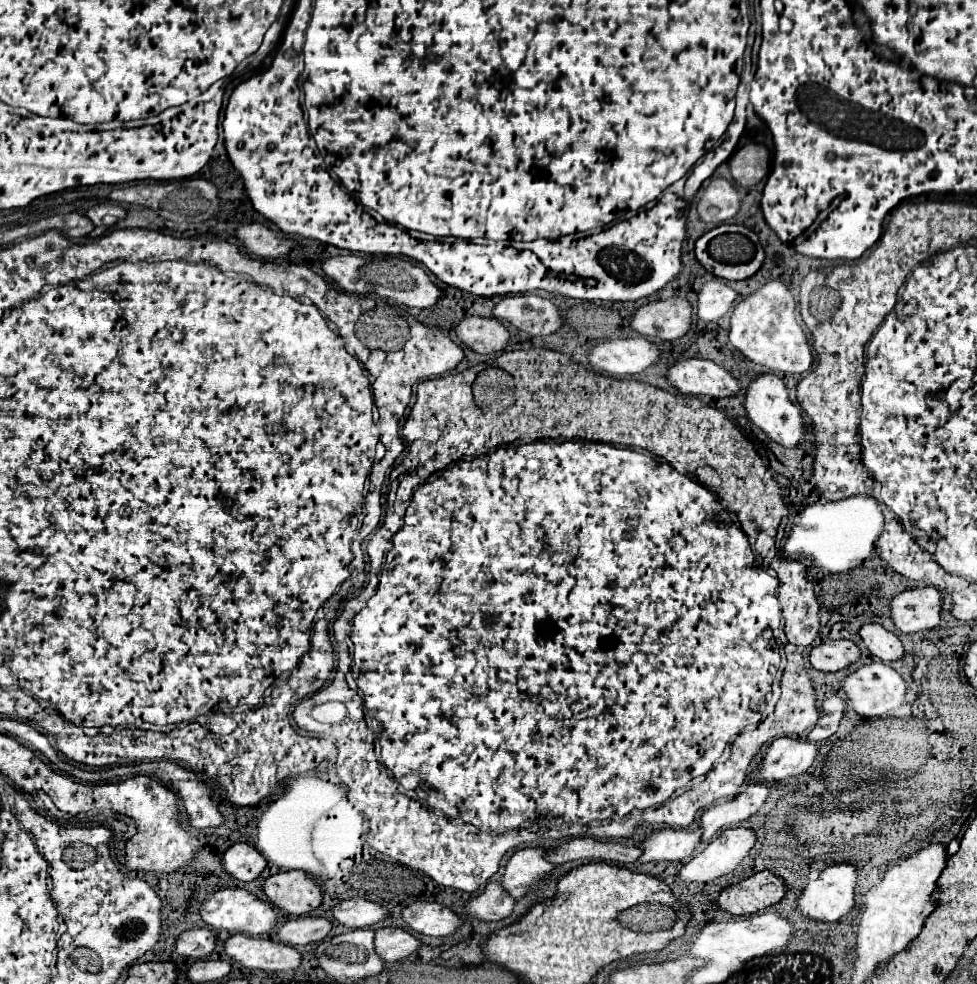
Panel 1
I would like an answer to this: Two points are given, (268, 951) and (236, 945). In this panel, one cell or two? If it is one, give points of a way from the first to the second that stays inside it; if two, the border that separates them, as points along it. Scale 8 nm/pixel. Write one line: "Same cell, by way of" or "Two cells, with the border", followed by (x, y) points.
Same cell, by way of (251, 952)

